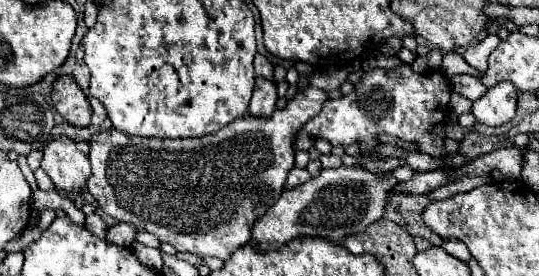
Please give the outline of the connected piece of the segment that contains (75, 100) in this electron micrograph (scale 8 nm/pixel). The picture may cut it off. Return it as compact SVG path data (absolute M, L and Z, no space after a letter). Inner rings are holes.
M59 76L53 84L53 106L55 110L73 126L89 126L91 122L91 104L83 90L77 86L73 76Z

